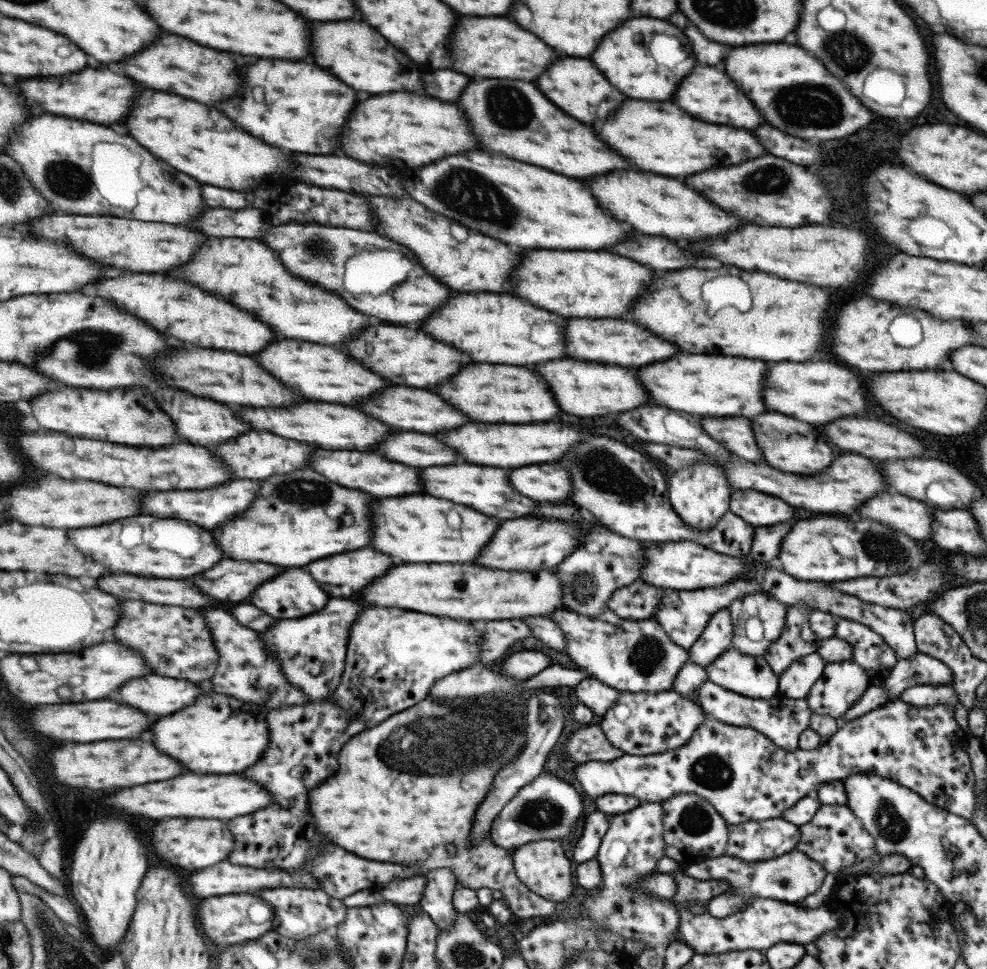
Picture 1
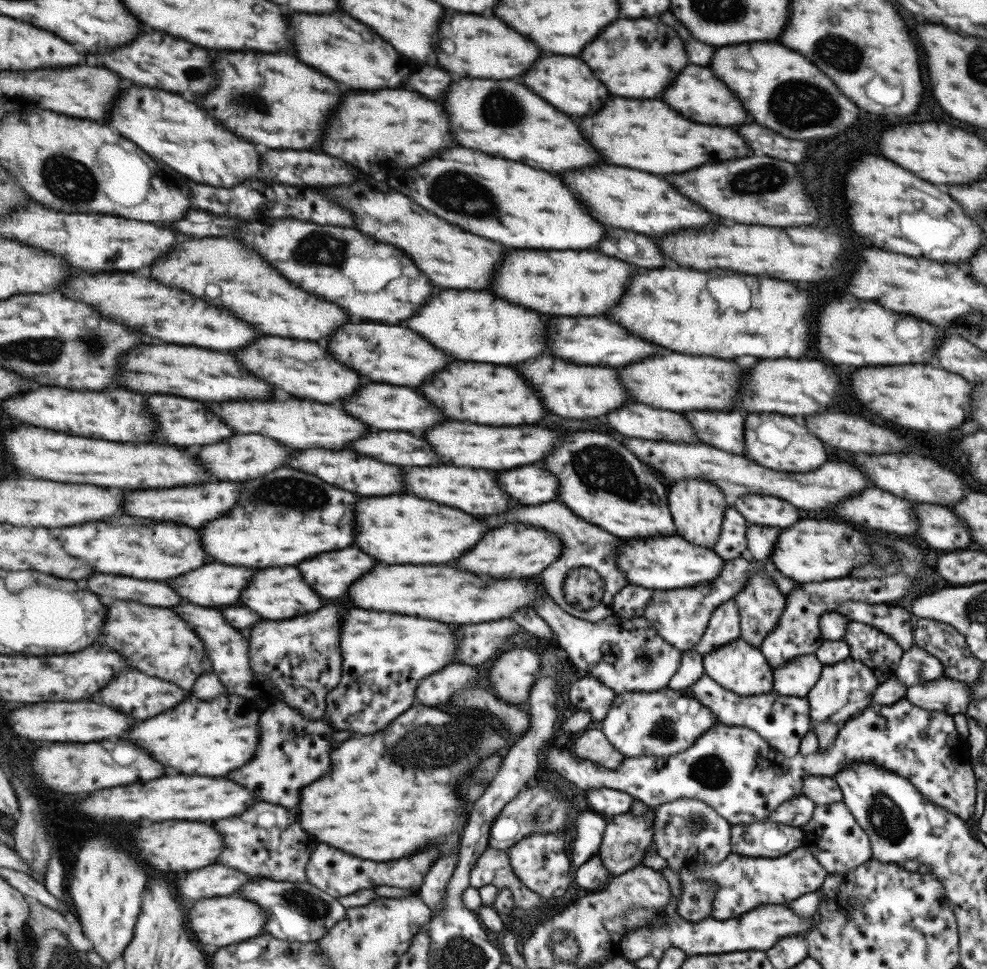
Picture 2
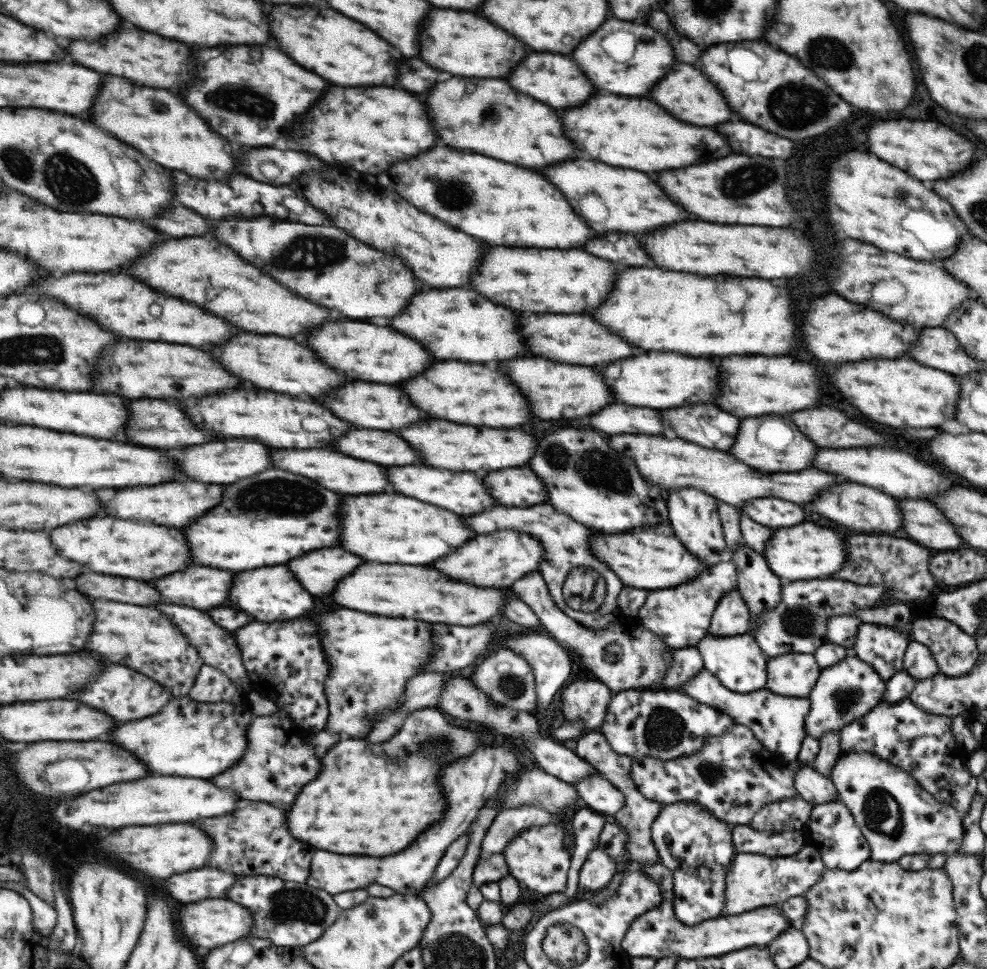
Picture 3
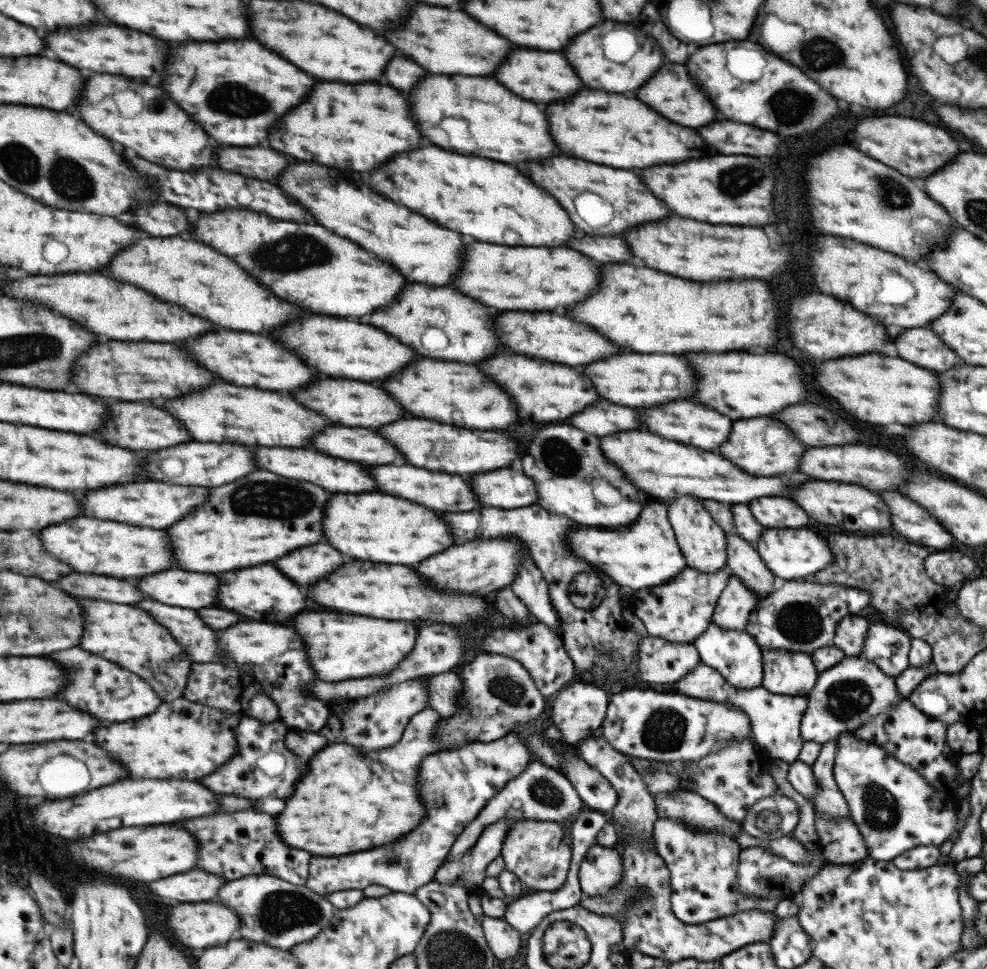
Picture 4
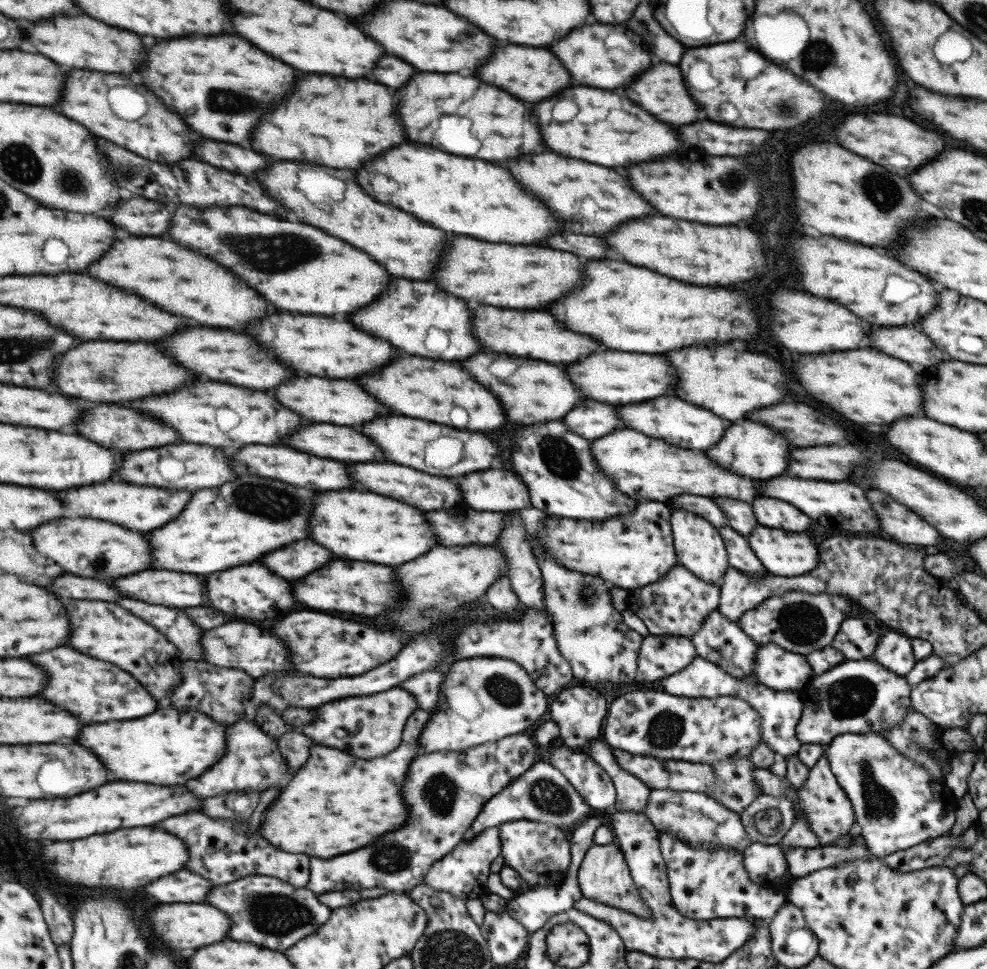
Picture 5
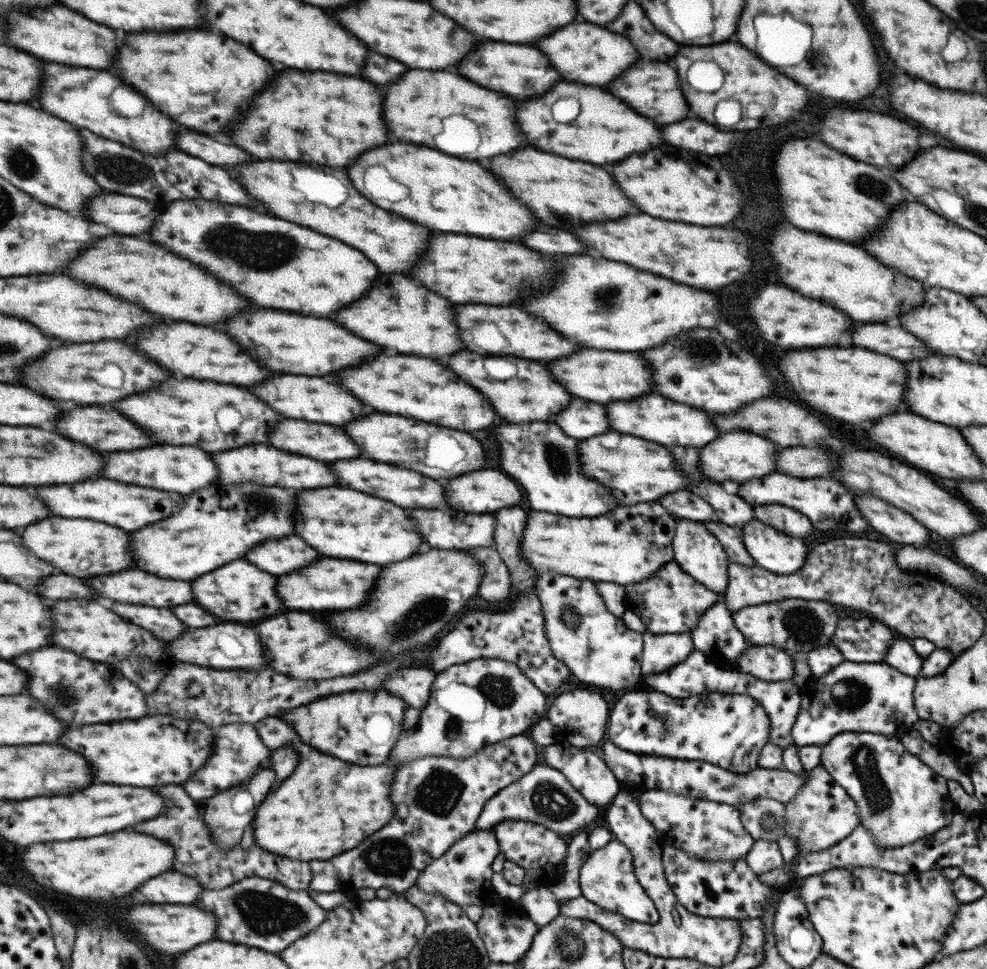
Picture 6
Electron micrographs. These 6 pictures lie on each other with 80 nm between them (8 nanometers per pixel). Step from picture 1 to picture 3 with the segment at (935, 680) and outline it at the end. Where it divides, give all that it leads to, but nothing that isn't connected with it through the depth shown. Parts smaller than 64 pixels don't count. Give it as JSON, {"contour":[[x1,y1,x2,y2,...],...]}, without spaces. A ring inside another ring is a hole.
{"contour":[[911,639,908,641,902,658,902,670,911,675,916,682,939,673,929,649,920,642]]}

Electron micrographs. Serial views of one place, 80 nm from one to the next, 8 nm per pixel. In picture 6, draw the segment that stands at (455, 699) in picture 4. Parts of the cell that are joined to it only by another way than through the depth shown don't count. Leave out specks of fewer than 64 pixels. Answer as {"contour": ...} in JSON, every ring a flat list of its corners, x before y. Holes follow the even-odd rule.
{"contour":[[429,668,399,669,382,682,382,688,389,694,397,694,406,702,406,706,420,710,424,702,430,700,428,694,433,679,434,672]]}

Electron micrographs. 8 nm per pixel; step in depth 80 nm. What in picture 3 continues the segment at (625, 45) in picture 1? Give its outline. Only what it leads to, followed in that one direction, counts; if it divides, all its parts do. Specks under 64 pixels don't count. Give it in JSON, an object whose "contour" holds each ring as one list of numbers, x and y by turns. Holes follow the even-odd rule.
{"contour":[[609,18,607,22,603,22,603,26,599,26,599,30,595,30,587,38,583,38,583,42,579,42,579,46,571,52,571,58,575,60,575,64,583,70,583,74,595,88,607,90,611,94,623,94,623,96,635,96,635,94,643,96,645,90,655,86,657,80,665,72,669,72,669,66,675,62,673,50,662,32,657,32,654,28,651,30,651,27,646,24,631,24,631,22,621,22,621,20,613,20,613,18],[617,30,625,30,625,32,633,34,637,40,635,52,625,64,613,62,601,48,601,38,607,34,613,34]]}

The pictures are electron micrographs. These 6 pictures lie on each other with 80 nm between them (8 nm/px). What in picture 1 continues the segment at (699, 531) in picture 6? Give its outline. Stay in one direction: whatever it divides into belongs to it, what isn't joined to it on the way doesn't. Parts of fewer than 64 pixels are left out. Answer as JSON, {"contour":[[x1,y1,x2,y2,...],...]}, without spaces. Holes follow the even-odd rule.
{"contour":[[697,461,697,463,681,468,681,471,666,475,667,495,671,509,691,529,707,531,728,512,728,501,732,489,725,479,723,468,711,465,709,461]]}

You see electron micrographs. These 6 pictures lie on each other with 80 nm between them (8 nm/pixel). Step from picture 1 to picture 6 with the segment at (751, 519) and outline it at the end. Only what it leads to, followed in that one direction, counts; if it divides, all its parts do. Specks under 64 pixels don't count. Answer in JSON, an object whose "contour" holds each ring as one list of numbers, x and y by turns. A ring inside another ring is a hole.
{"contour":[[781,504,755,505,752,508,752,512,754,513,754,518,759,522,763,522,763,524,772,527,774,530,783,530,783,533,787,536,803,539,811,532,809,520,803,514,799,514,799,512,795,512,795,510,787,506]]}

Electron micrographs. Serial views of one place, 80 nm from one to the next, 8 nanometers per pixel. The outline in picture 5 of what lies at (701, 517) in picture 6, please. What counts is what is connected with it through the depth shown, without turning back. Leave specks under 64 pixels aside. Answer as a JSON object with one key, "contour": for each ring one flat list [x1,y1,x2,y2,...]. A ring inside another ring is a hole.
{"contour":[[680,494,674,498,672,497,666,504,671,509,675,508,687,511,693,513,693,515,702,517,707,522,710,522,715,528,727,526,724,514,721,513,721,509,715,505,714,500,711,498,695,496,692,494]]}

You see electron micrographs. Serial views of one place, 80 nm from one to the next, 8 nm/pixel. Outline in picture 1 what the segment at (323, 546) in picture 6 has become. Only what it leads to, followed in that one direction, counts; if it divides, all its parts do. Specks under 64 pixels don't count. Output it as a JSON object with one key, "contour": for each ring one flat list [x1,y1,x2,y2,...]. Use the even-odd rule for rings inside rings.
{"contour":[[399,496,399,498,381,498,379,506,375,506,375,538,371,538,371,548,387,554,397,562,471,562,479,550,489,542,491,534,497,532,495,524,489,516,483,516,471,508,437,500,431,496]]}

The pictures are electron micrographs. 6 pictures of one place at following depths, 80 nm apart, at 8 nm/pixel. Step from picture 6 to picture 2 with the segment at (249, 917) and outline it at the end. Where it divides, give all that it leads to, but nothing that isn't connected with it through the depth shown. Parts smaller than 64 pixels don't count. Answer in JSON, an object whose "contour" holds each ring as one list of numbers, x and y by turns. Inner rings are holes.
{"contour":[[261,877,242,886,237,894,262,906,266,916,264,934,272,934,281,940,299,943,311,943,323,938,335,924,346,916,346,907,337,897,327,894,318,886,305,882,281,882,277,879]]}

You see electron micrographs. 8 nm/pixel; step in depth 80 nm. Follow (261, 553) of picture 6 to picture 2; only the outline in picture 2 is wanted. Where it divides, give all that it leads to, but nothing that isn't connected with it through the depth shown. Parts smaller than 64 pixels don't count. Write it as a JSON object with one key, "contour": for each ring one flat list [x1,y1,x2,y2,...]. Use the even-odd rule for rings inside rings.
{"contour":[[345,548,321,554,309,562,301,562,299,570,303,570,303,578,315,586,315,592,325,598,339,598,347,586,365,574,373,564,375,560,367,554,355,548]]}

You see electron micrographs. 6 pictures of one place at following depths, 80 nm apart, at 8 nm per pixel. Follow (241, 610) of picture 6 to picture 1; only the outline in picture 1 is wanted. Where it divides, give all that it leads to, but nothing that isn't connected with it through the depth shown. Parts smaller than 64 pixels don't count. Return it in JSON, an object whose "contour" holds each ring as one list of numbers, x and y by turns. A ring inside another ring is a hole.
{"contour":[[287,568,279,578,271,578,271,582,265,582,255,594,251,596,251,602,265,610,267,614,275,616,277,619,303,618,313,612,319,612,327,606,329,596,327,592,321,590,321,586,313,580,313,576,301,568]]}

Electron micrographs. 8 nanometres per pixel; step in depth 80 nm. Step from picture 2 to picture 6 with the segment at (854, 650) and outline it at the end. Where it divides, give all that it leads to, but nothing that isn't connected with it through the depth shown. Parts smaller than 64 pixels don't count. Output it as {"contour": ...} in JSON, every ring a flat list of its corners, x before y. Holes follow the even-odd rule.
{"contour":[[896,635,888,648,883,662,907,676,916,678,924,661,910,645,909,640]]}

